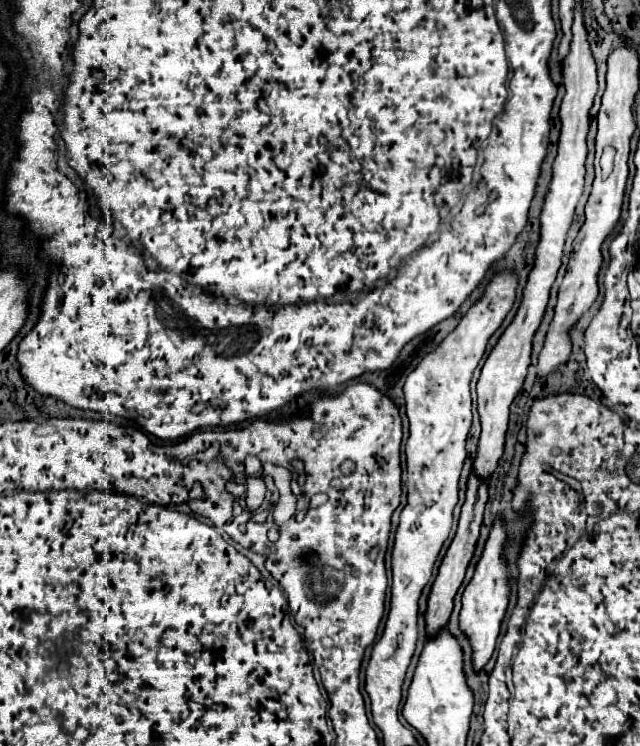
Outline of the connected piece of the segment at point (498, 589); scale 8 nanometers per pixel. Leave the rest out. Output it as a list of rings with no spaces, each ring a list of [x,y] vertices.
[[[501,518],[495,520],[489,540],[485,544],[483,556],[475,568],[475,574],[471,578],[471,582],[467,584],[465,592],[463,592],[463,608],[459,614],[459,630],[469,638],[471,644],[471,662],[475,672],[481,672],[483,666],[489,662],[495,644],[497,644],[497,636],[501,630],[501,620],[505,616],[507,604],[509,604],[509,584],[507,584],[507,566],[503,560],[503,550],[507,546],[507,530]]]

